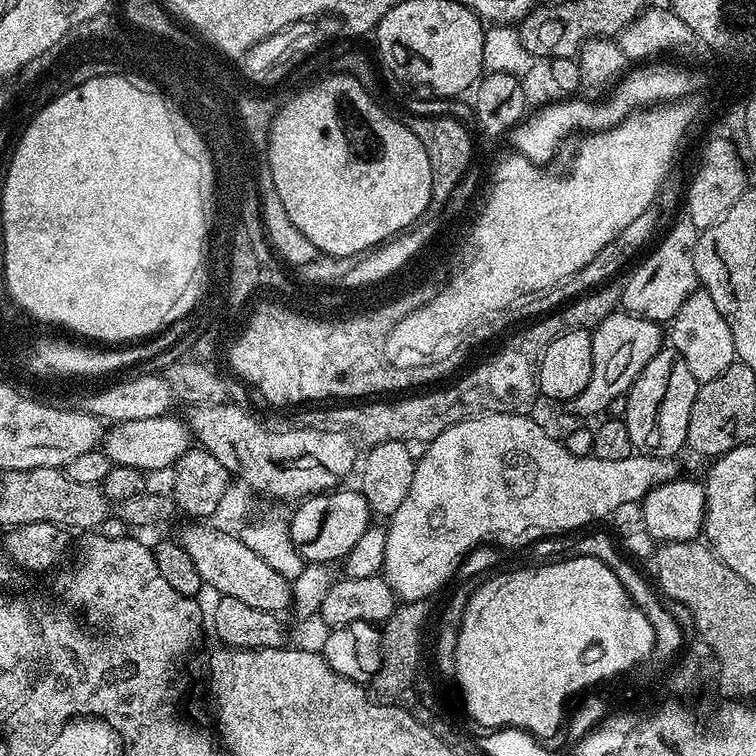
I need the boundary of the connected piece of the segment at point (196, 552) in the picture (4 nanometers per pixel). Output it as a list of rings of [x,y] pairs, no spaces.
[[[190,522],[184,533],[178,536],[179,544],[184,547],[186,554],[194,558],[194,566],[198,566],[198,574],[205,585],[208,584],[220,596],[229,596],[230,598],[239,598],[241,602],[247,602],[249,606],[258,606],[258,610],[266,610],[277,614],[284,614],[284,611],[293,607],[292,603],[292,585],[289,580],[282,578],[278,570],[272,569],[267,562],[262,562],[246,542],[240,540],[239,535],[224,532],[218,528],[208,526],[206,522]]]

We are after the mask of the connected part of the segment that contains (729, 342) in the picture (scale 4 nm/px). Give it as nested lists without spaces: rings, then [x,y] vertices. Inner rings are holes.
[[[697,290],[682,302],[678,314],[670,322],[672,336],[670,332],[670,344],[682,354],[682,359],[686,361],[686,367],[690,369],[690,374],[698,383],[714,382],[718,374],[730,370],[732,364],[737,363],[736,351],[734,350],[734,334],[730,334],[730,326],[726,318],[722,318],[722,313],[718,311],[718,306],[714,306],[714,298],[703,290]]]

